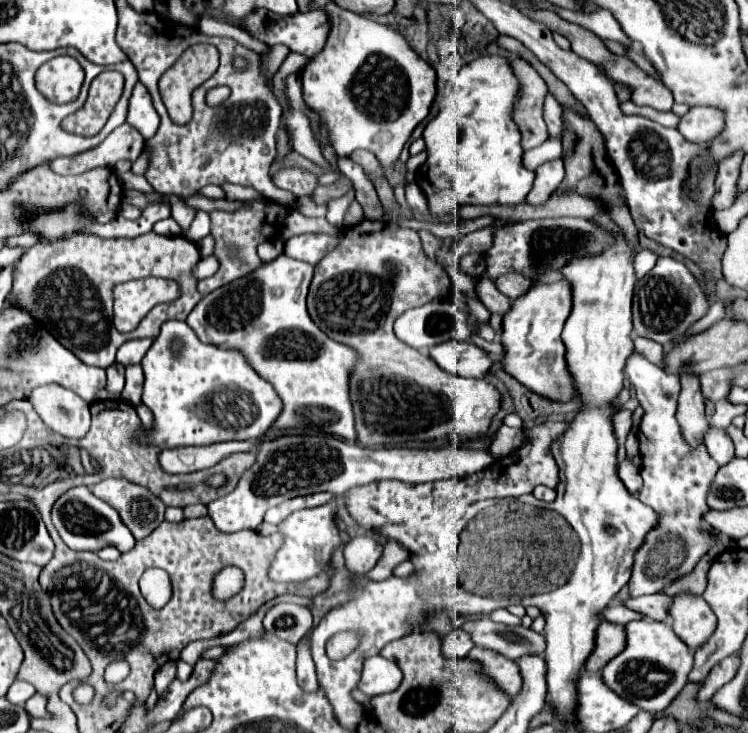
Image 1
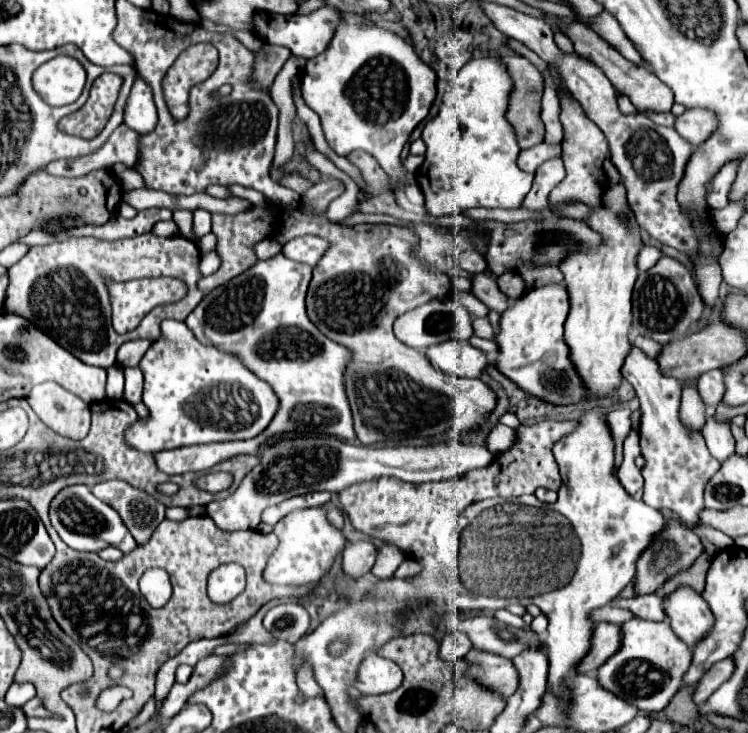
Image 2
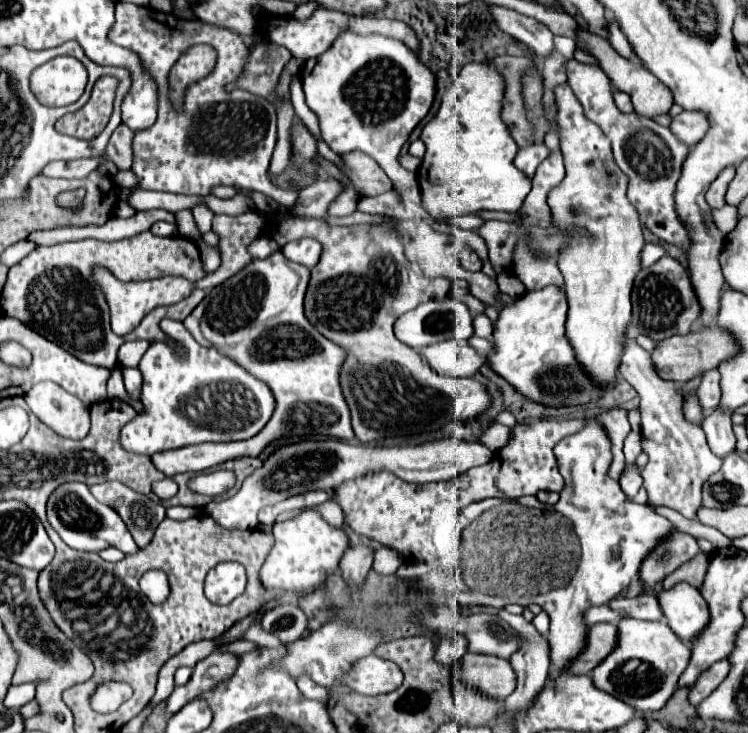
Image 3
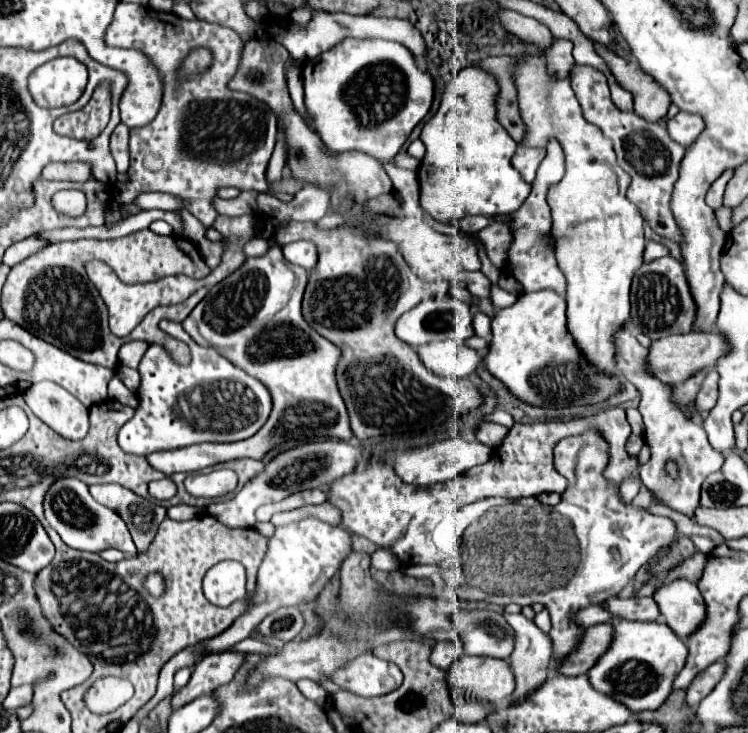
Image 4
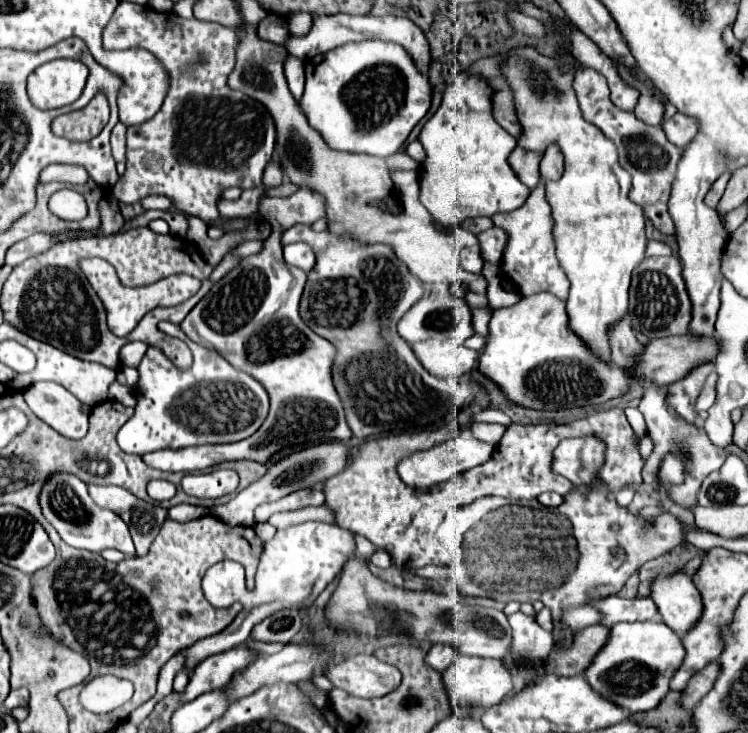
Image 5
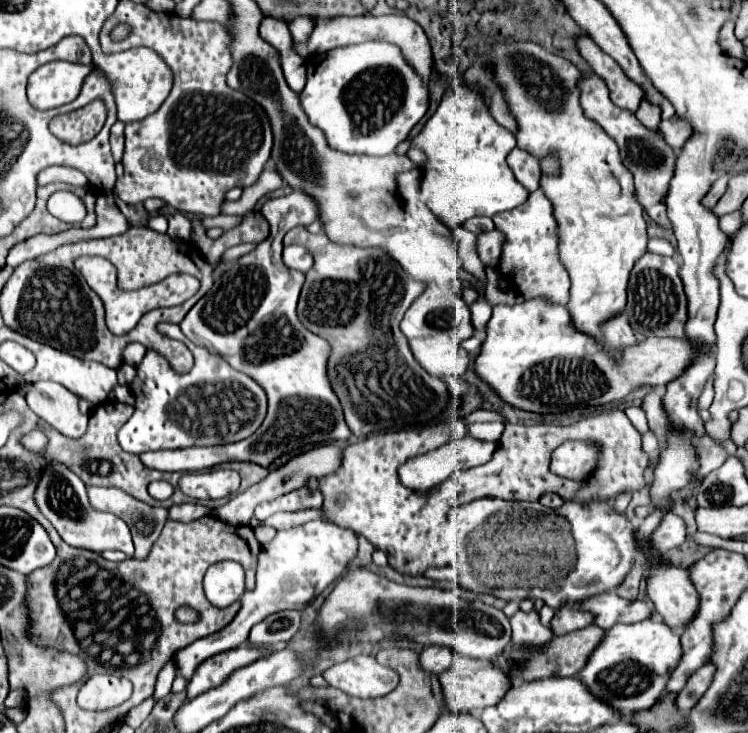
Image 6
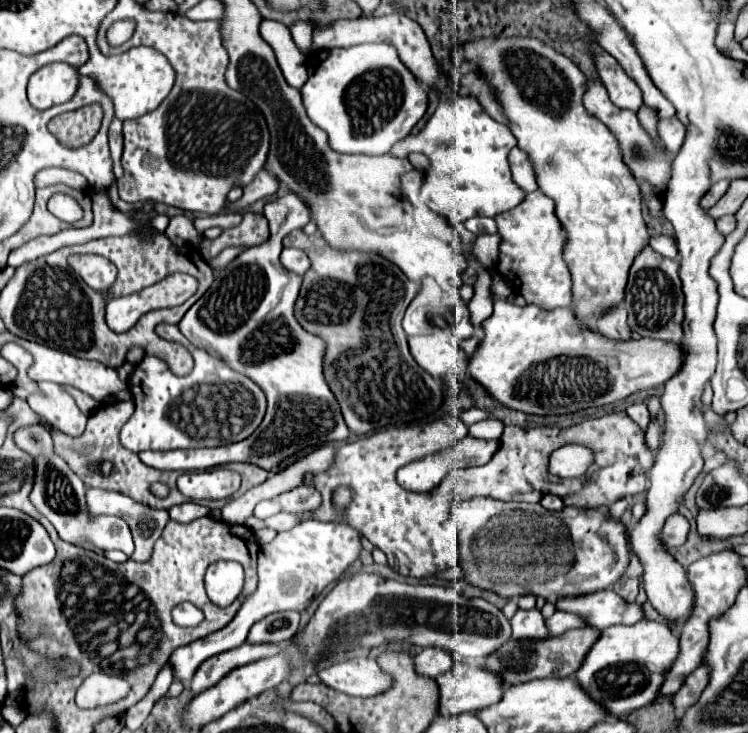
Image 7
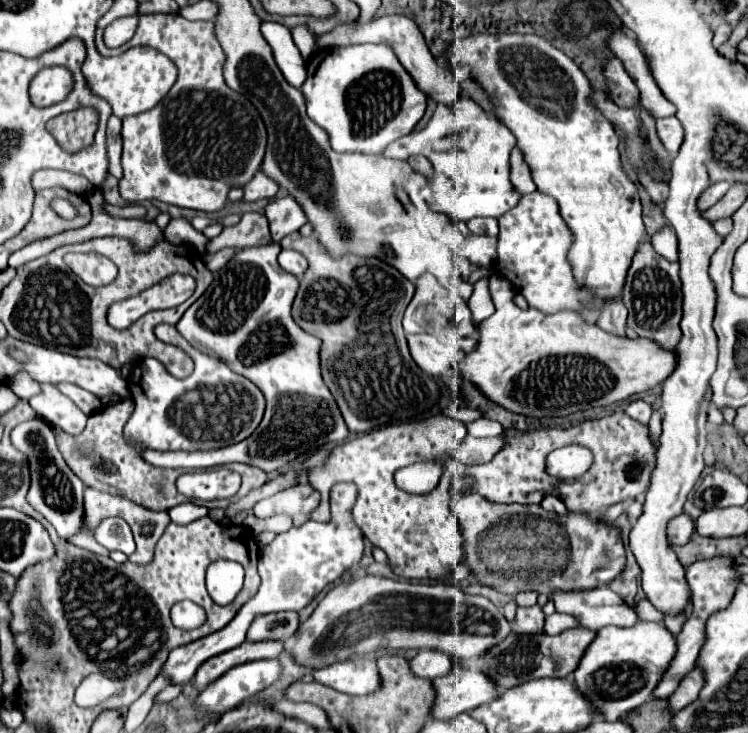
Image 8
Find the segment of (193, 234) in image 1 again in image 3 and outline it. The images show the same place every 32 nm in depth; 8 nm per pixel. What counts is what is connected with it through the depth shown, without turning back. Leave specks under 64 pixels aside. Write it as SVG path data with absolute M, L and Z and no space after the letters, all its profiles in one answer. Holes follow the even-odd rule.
M196 204L190 208L190 212L194 214L196 218L196 224L200 228L200 232L208 232L212 228L212 218L214 218L214 212L206 206L206 204Z

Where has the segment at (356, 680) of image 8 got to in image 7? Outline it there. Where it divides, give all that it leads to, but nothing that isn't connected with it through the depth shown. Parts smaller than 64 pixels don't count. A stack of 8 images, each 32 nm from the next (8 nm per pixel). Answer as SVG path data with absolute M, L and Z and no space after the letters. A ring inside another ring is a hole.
M358 656L332 664L320 670L316 676L320 678L320 682L338 692L344 692L348 696L364 696L364 698L376 696L384 692L388 684L392 684L392 680L388 680L388 674L380 672L376 660L368 656Z

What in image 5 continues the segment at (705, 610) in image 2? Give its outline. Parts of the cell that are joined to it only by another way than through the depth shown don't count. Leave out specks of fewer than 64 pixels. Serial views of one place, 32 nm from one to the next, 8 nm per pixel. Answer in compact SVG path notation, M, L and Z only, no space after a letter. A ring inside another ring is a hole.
M680 570L658 576L650 586L650 598L664 624L680 636L696 622L696 616L700 616L700 592L696 592L690 576Z

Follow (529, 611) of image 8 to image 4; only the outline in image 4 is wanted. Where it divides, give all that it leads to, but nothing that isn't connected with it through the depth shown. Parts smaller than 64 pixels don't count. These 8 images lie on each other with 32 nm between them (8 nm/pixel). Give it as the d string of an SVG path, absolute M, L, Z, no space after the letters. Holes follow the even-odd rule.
M506 614L506 620L514 630L514 650L510 660L516 676L516 690L510 696L510 702L516 702L532 692L532 688L538 688L548 676L548 664L552 662L552 640L524 614Z

